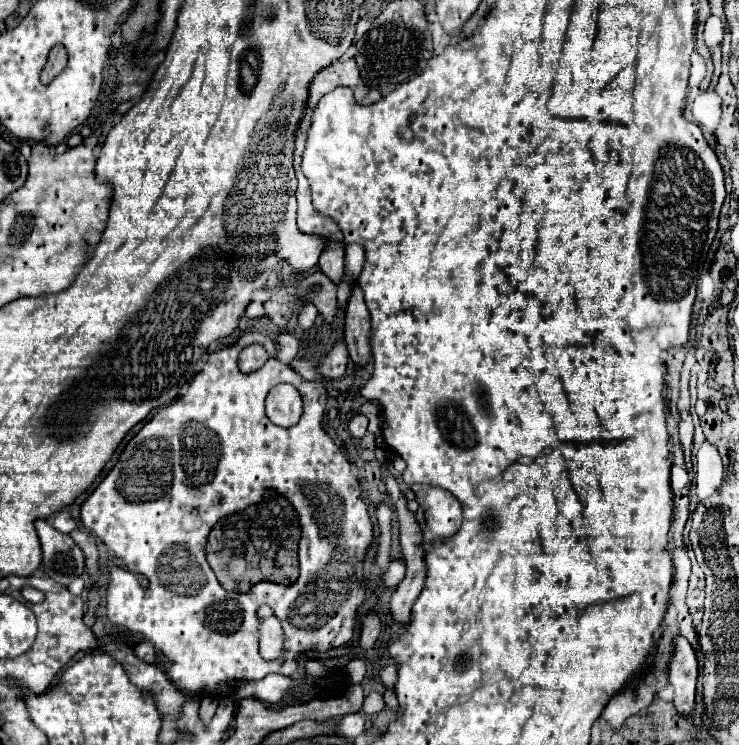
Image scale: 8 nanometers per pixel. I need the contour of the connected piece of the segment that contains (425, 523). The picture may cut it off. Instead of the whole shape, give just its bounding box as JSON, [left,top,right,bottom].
[411,486,461,544]

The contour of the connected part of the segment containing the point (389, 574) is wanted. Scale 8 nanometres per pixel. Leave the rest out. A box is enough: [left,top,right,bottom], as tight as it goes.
[381,558,405,588]

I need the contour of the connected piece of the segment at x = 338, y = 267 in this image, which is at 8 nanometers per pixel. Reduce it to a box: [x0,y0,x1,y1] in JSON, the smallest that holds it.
[319,242,345,284]

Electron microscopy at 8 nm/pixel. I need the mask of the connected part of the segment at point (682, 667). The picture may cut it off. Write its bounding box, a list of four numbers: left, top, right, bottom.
[669,648,699,718]

